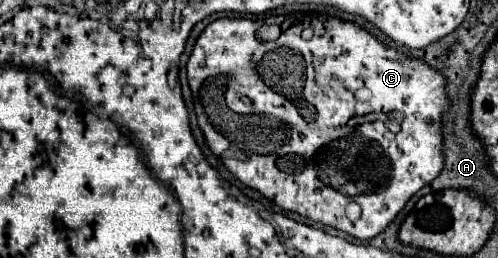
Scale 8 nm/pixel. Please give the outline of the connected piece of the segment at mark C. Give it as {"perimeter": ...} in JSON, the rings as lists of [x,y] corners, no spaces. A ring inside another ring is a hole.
{"perimeter":[[[328,16],[324,22],[310,22],[314,26],[314,38],[312,40],[302,40],[302,30],[308,26],[308,20],[302,18],[294,18],[294,22],[290,26],[282,28],[282,34],[278,40],[274,42],[260,42],[256,38],[256,30],[260,28],[260,20],[248,20],[248,18],[220,18],[214,20],[212,24],[208,24],[204,28],[204,32],[200,34],[200,38],[196,40],[196,46],[192,50],[192,58],[188,60],[188,84],[192,88],[194,94],[194,110],[198,116],[198,124],[204,132],[204,138],[210,146],[210,150],[222,160],[222,164],[246,186],[258,190],[260,194],[264,194],[268,200],[274,200],[282,210],[292,210],[298,212],[304,218],[310,218],[314,222],[322,222],[326,226],[338,228],[354,238],[360,240],[370,240],[374,236],[378,236],[380,232],[386,230],[386,226],[396,218],[396,214],[404,208],[404,204],[410,200],[410,196],[414,196],[418,190],[422,190],[426,184],[430,184],[440,170],[444,168],[444,140],[442,140],[442,116],[448,110],[448,96],[446,96],[446,78],[430,68],[424,60],[418,58],[406,58],[402,52],[384,46],[376,36],[372,36],[370,32],[366,32],[362,26],[348,22],[348,20],[340,20],[336,16]],[[360,88],[368,88],[372,98],[368,102],[358,102],[356,100],[356,92]],[[308,102],[314,110],[306,110]],[[398,110],[402,112],[402,122],[400,122],[400,132],[394,134],[386,128],[386,124],[378,118],[378,116],[388,116],[386,112]],[[350,202],[358,202],[362,206],[362,216],[360,220],[356,220],[354,224],[346,218],[346,204]]]}

